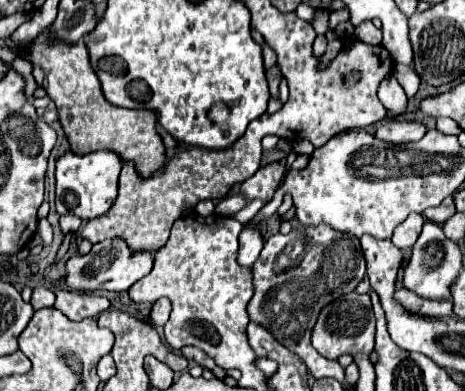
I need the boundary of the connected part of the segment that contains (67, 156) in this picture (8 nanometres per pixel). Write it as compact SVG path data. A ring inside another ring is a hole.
M67 150L57 160L57 212L75 214L83 220L105 214L117 196L117 178L121 172L121 158L111 150L99 150L85 156L77 156Z

